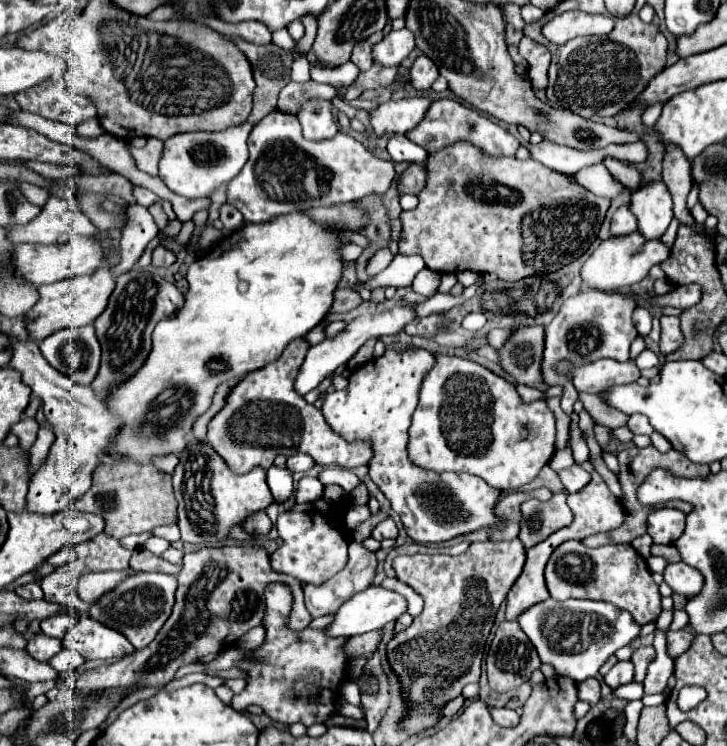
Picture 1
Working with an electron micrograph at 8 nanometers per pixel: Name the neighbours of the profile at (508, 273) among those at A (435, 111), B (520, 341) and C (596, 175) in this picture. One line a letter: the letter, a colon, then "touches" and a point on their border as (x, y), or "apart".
A: touches (475, 145)
B: apart
C: touches (580, 185)

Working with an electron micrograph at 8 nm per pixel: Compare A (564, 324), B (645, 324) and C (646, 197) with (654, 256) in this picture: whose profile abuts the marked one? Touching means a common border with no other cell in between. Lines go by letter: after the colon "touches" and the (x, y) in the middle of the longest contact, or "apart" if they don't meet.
A: touches (603, 290)
B: apart
C: touches (646, 237)

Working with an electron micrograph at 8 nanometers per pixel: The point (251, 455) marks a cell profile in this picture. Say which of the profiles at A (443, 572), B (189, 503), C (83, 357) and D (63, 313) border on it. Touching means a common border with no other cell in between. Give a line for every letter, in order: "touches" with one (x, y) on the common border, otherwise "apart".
A: apart
B: touches (227, 462)
C: apart
D: apart

